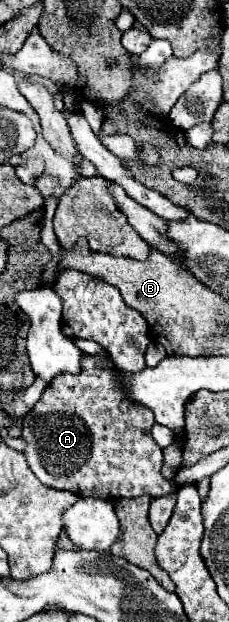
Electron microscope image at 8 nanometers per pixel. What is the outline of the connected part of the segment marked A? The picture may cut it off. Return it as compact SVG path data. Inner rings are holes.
M87 356L79 376L63 374L51 380L35 408L23 418L21 438L27 442L25 458L35 476L49 488L69 490L83 498L103 500L137 498L143 494L157 498L177 492L177 486L161 476L163 450L151 436L151 426L155 424L151 410L131 404L131 400L127 400L127 392L123 392L123 382L117 376L119 370L113 368L109 358Z

